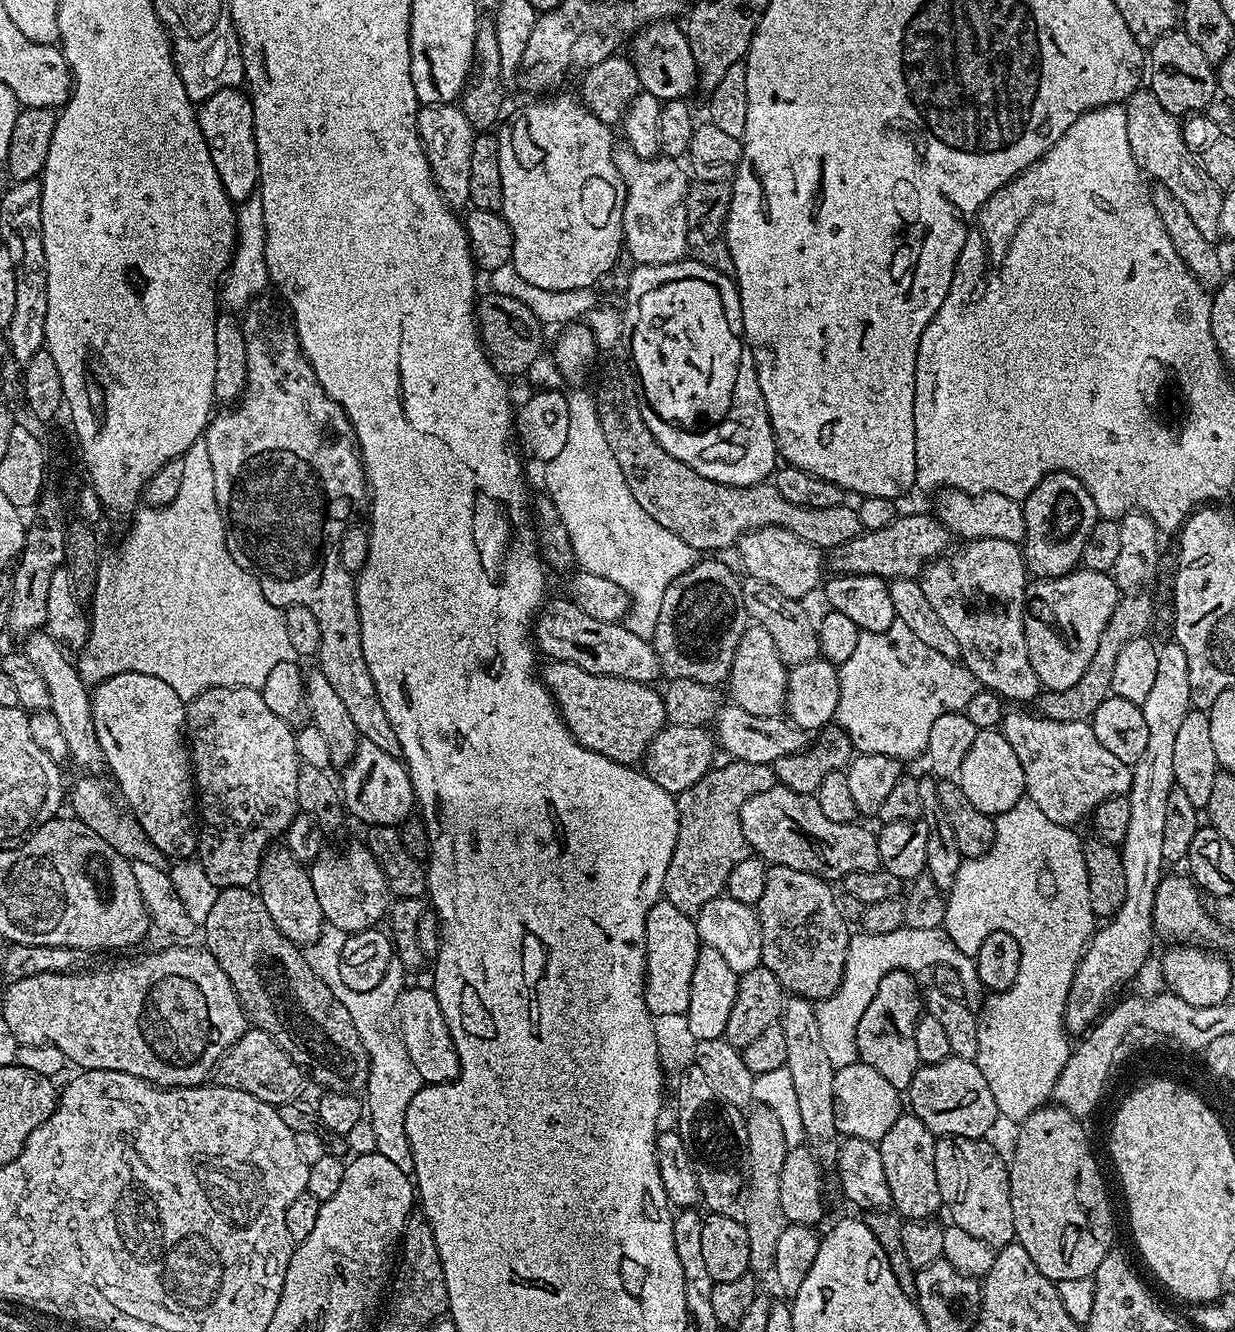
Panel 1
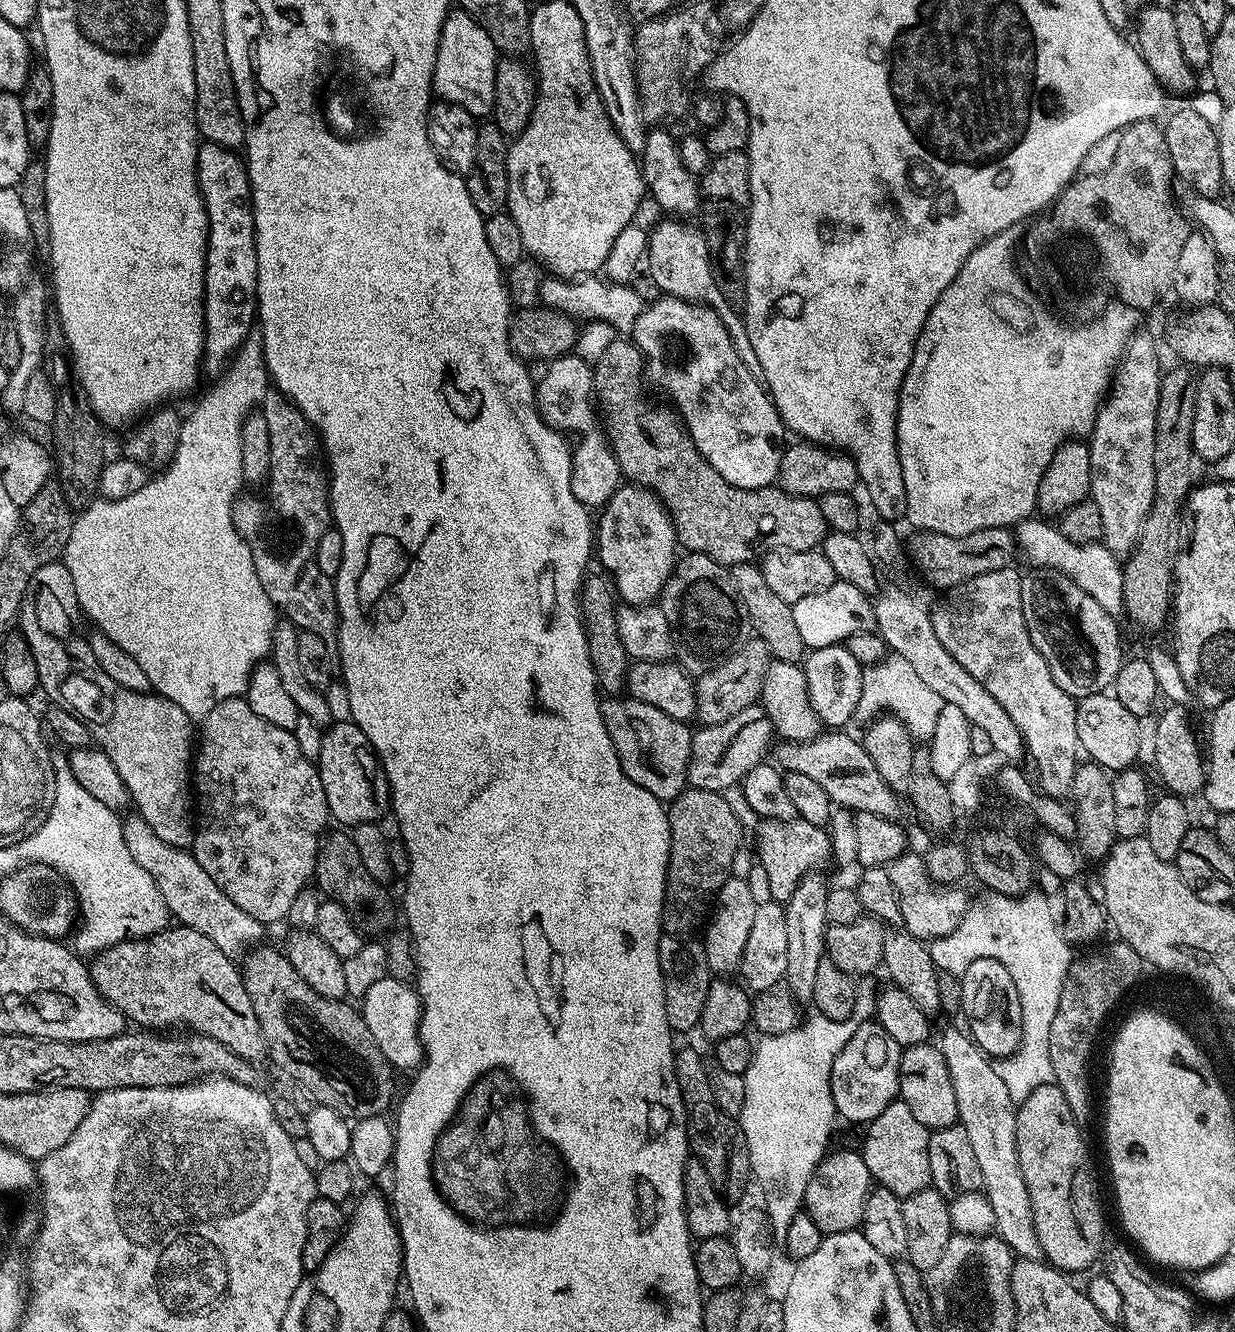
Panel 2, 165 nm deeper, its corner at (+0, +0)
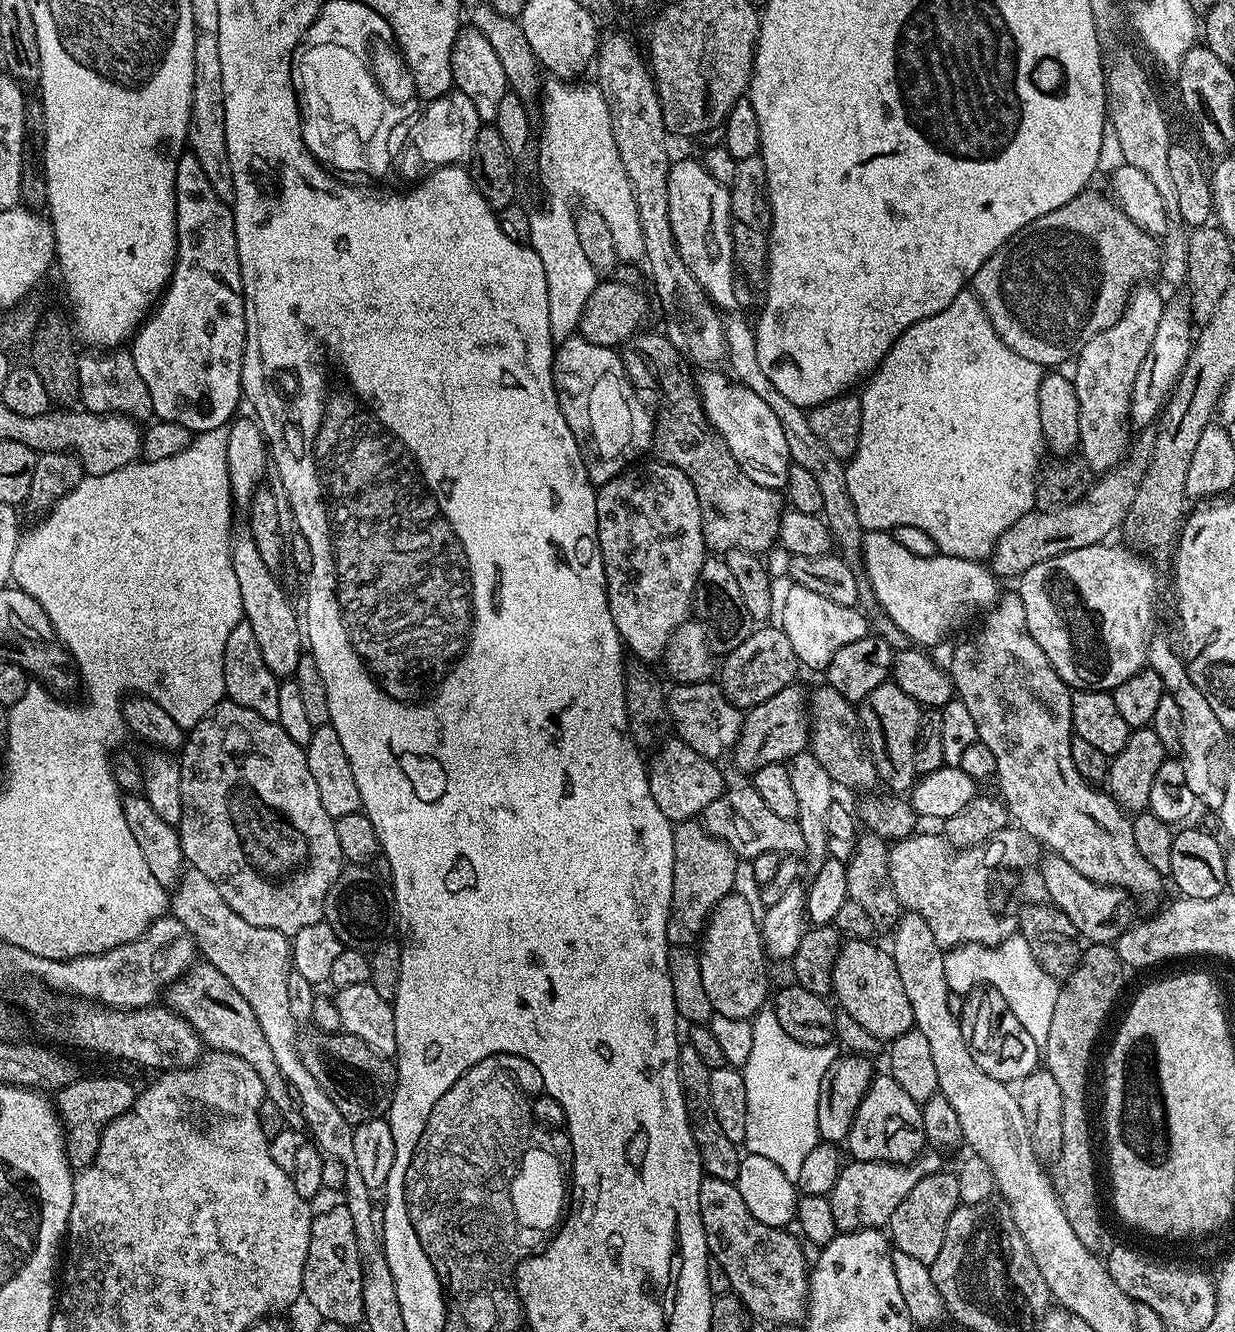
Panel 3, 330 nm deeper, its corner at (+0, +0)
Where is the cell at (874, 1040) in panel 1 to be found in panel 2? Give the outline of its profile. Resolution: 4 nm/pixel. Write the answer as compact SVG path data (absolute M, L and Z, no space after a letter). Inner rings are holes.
M878 1022L860 1024L851 1029L848 1040L842 1046L838 1058L834 1058L830 1090L836 1107L836 1115L841 1121L849 1120L852 1124L867 1125L886 1106L897 1099L900 1090L900 1054L901 1046L890 1038Z

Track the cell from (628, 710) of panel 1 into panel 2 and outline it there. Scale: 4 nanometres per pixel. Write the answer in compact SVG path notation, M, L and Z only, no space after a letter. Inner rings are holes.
M608 698L602 704L606 730L614 742L622 770L654 798L671 802L689 787L688 763L692 761L693 729L683 720L662 714L658 706L631 698ZM689 727L689 728L688 728Z

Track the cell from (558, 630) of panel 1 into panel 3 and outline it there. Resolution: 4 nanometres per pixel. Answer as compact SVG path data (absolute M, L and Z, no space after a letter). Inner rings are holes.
M719 683L676 684L667 693L668 717L672 719L675 735L686 742L698 754L708 760L719 761L720 756L727 757L735 748L740 731L744 725L741 709L736 708L726 698Z

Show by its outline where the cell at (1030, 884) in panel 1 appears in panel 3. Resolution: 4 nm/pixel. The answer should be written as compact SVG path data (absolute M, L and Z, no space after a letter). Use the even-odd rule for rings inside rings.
M1022 934L1011 936L1006 942L995 946L959 944L945 951L944 965L949 992L967 994L981 986L998 990L998 994L1006 998L1006 1006L1014 1010L1014 1018L1022 1022L1022 1030L1026 1030L1036 1044L1044 1045L1050 1035L1050 1022L1054 1015L1054 1002L1058 1002L1060 984L1057 977L1042 970Z

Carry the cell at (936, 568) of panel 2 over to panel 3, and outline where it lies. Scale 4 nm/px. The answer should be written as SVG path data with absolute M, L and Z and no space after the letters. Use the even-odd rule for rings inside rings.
M1155 431L1141 432L1144 433L1137 440L1135 437L1131 441L1127 456L1116 467L1103 473L1081 500L1070 506L1056 508L1053 512L1028 512L1022 518L1018 518L1018 522L1014 522L1010 530L1003 532L990 557L992 573L997 578L1018 578L1026 570L1030 570L1030 566L1046 562L1046 558L1054 558L1058 554L1066 554L1082 546L1105 543L1109 539L1108 535L1123 525L1130 510L1130 502L1134 502L1134 494L1138 494L1142 474L1146 474L1150 454L1154 452Z

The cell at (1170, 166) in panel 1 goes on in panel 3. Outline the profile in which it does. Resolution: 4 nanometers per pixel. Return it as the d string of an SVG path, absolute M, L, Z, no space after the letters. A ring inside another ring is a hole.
M1092 191L1081 192L1079 196L1066 202L1066 206L1058 206L1058 210L1050 210L1050 214L1042 214L1042 218L1038 218L1027 224L1022 230L1018 230L1018 234L1011 236L970 280L971 291L984 307L988 321L992 323L992 328L998 334L1000 341L1006 346L1010 346L1010 350L1014 350L1014 354L1041 366L1060 366L1063 360L1071 361L1079 353L1080 348L1086 346L1086 342L1090 342L1090 338L1094 338L1094 334L1109 328L1117 320L1120 311L1124 308L1125 300L1128 299L1129 292L1137 284L1151 281L1153 279L1151 276L1155 277L1160 270L1162 248L1159 243L1156 245L1157 237L1138 227L1112 198L1107 195L1099 196L1098 193Z

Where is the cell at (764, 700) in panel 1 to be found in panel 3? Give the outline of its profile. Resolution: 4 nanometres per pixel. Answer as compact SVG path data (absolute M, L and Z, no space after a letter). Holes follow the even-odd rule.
M827 682L810 692L810 751L818 762L822 762L826 774L830 774L837 785L845 784L848 788L877 787L876 767L857 705L842 698L842 694L838 694L838 690L831 688Z

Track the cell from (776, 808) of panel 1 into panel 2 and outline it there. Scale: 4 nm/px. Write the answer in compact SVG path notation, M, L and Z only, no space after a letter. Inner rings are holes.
M799 818L787 822L761 819L759 823L760 829L756 832L758 862L762 870L766 870L773 901L785 905L803 876L815 873L832 860L832 840L825 829Z

